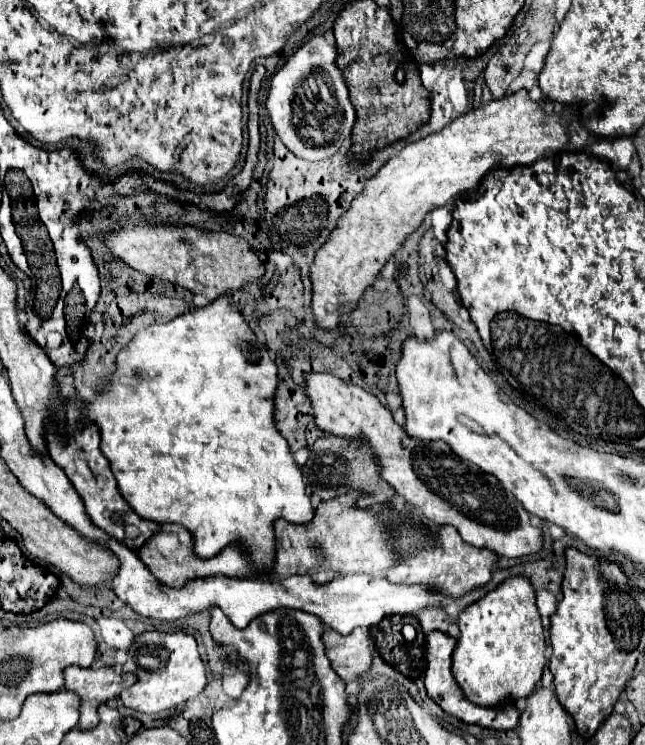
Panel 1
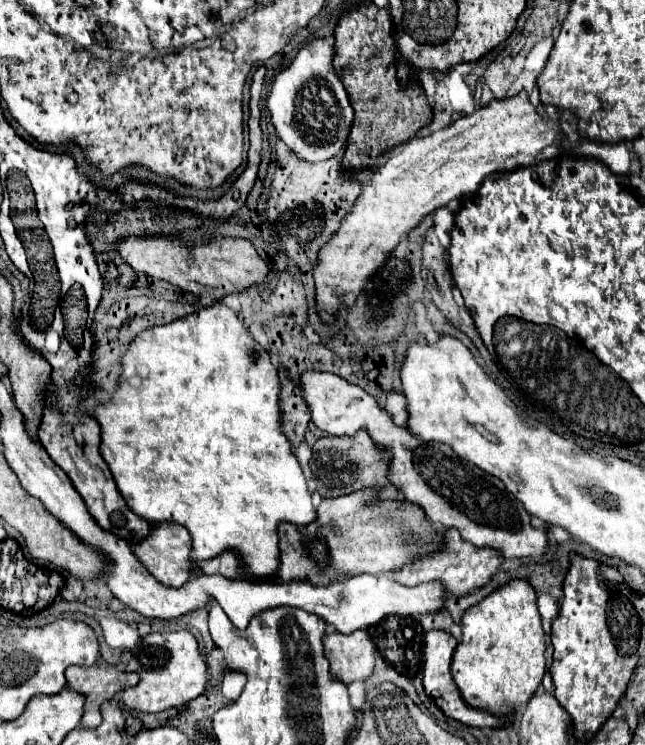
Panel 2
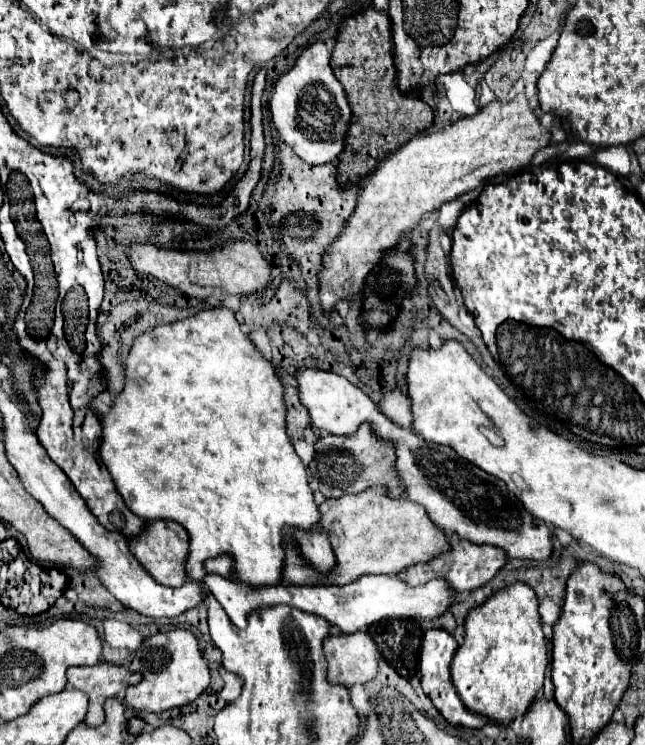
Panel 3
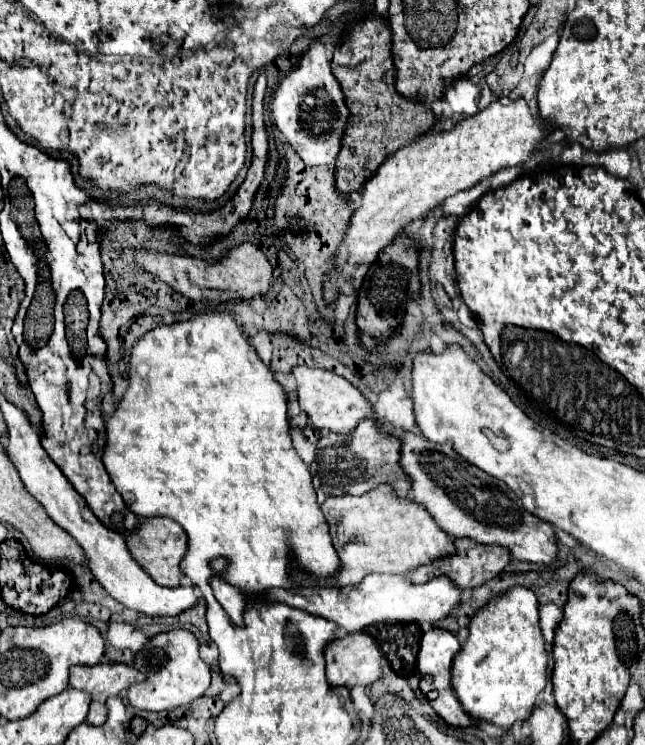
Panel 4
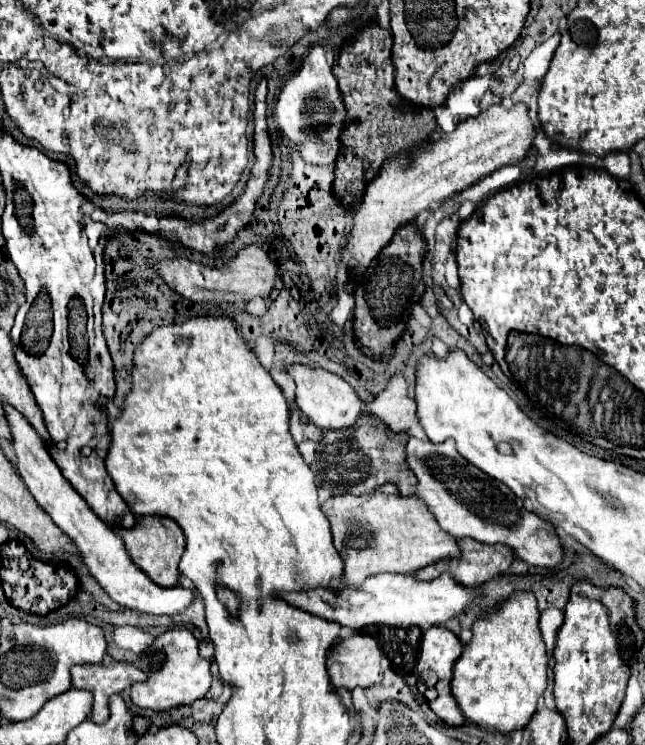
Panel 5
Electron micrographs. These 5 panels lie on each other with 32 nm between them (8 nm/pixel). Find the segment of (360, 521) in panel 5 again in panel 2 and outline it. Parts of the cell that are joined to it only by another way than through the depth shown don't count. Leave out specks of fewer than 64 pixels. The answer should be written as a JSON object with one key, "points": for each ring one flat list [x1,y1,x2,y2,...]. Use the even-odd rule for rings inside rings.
{"points":[[376,488,322,500,322,504,318,506,318,520,314,524,306,528,282,524,278,532,282,552,278,580,292,582,310,578,310,584,316,586,346,580,356,574,386,574,436,550,442,550,444,546,444,538,432,528,418,504,406,500,380,500],[312,536,324,536,328,542,332,562,326,568,316,564,304,550,304,540]]}

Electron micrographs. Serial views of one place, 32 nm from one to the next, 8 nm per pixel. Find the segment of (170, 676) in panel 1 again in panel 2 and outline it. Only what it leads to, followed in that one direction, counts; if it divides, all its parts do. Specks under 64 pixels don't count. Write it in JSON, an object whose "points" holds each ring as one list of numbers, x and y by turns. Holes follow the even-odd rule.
{"points":[[188,630,178,632,154,632,140,640,140,644,130,652,126,664,128,672,136,672,140,682,126,688,122,702,126,708,140,712,162,712,174,706,182,706,198,698,208,686,208,668,198,652,198,642]]}

